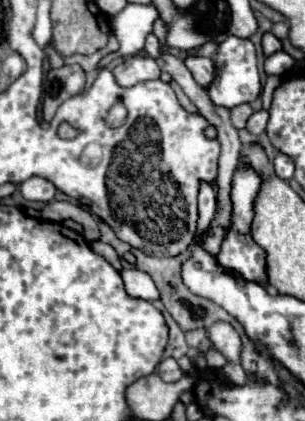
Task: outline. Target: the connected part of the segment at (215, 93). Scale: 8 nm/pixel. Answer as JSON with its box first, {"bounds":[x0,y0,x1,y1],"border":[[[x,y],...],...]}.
{"bounds":[205,36,261,108],"border":[[[229,36],[225,42],[217,46],[215,52],[215,76],[209,88],[205,90],[215,106],[223,108],[235,108],[245,102],[253,102],[261,94],[261,82],[259,82],[259,70],[257,70],[257,56],[255,46],[251,40],[243,40],[237,36]]]}

